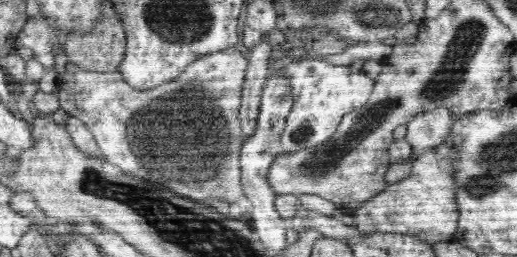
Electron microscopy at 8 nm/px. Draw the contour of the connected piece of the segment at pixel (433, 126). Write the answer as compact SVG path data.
M434 108L416 116L406 125L405 140L411 146L411 154L421 156L431 147L443 143L450 136L457 121L451 109Z

